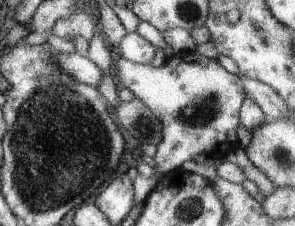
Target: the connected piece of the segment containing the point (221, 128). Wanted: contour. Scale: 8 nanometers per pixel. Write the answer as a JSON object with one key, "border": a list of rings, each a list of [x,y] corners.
{"border":[[[194,52],[168,57],[166,64],[159,68],[151,65],[137,65],[134,62],[120,58],[116,62],[118,84],[129,89],[135,99],[140,100],[156,116],[162,124],[162,142],[154,156],[154,179],[160,180],[168,172],[182,168],[186,161],[192,161],[198,154],[206,153],[216,158],[230,147],[237,146],[237,129],[239,115],[247,96],[242,88],[242,80],[238,75],[228,72],[217,59],[210,59]]]}

